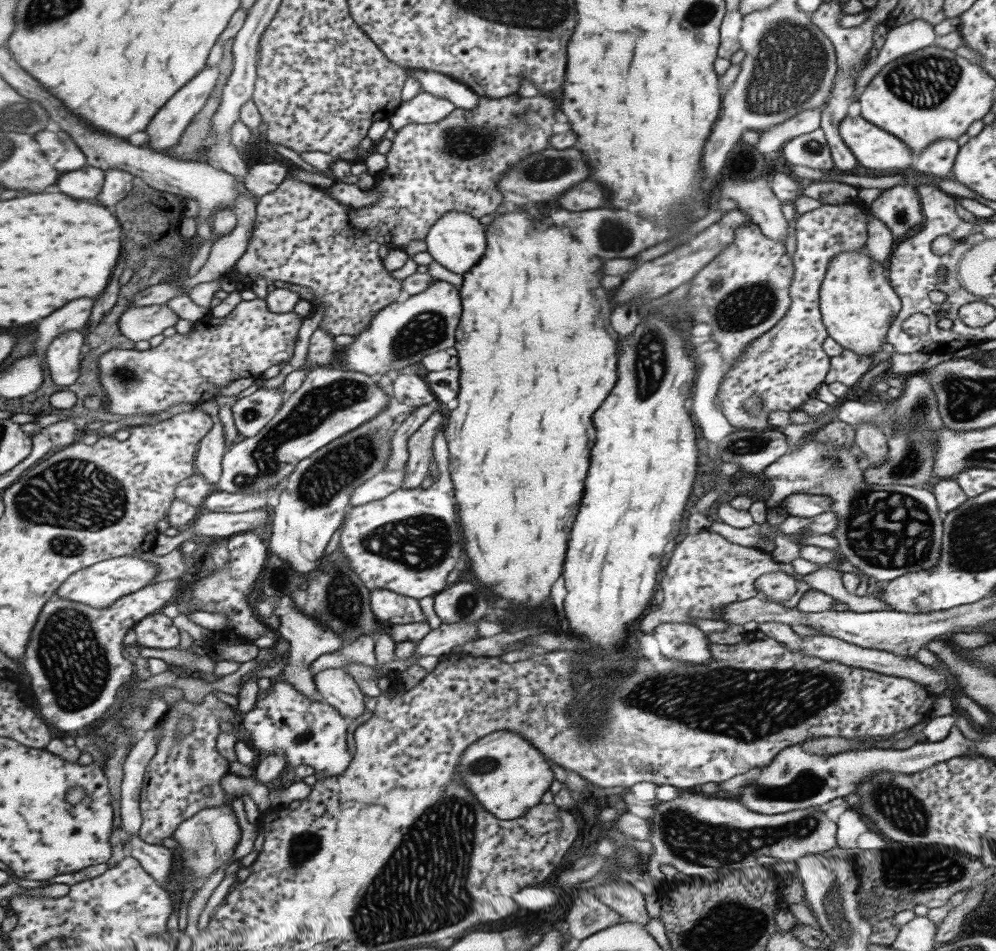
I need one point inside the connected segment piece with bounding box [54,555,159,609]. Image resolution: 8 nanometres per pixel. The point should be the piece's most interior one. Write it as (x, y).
(97, 585)

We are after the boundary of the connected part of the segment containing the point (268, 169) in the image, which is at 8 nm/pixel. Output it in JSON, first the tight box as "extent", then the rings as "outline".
{"extent":[242,162,288,198],"outline":[[[279,162],[256,163],[250,166],[242,182],[245,189],[257,198],[273,192],[288,174]]]}

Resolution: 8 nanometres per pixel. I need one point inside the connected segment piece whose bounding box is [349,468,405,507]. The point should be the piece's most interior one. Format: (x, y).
(384, 482)

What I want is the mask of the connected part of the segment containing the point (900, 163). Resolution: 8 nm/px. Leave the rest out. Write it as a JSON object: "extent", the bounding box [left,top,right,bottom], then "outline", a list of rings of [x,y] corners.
{"extent":[837,115,915,171],"outline":[[[845,115],[839,121],[837,130],[839,130],[839,138],[841,138],[843,144],[849,148],[855,160],[866,169],[871,168],[871,170],[878,171],[899,170],[899,168],[912,169],[915,156],[911,153],[911,150],[899,138],[895,138],[889,132],[867,122],[867,120],[861,118],[861,115],[853,118]]]}

